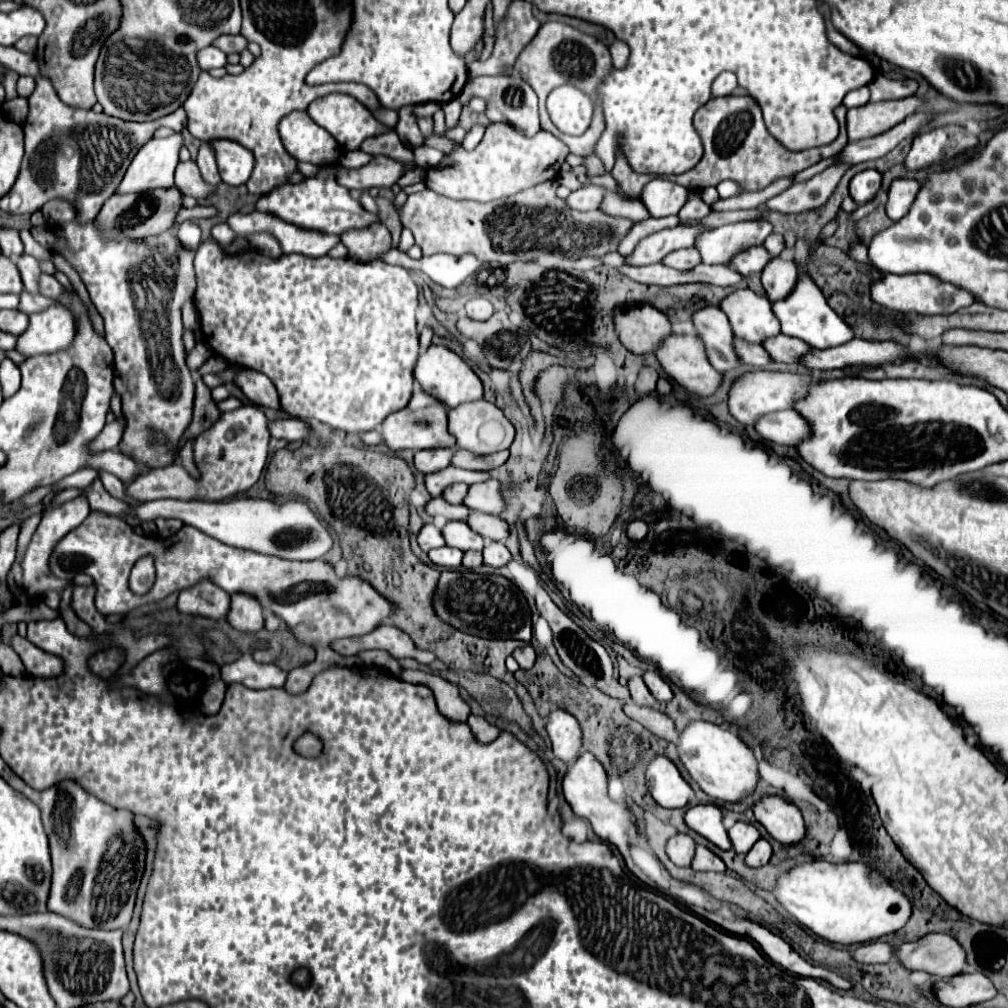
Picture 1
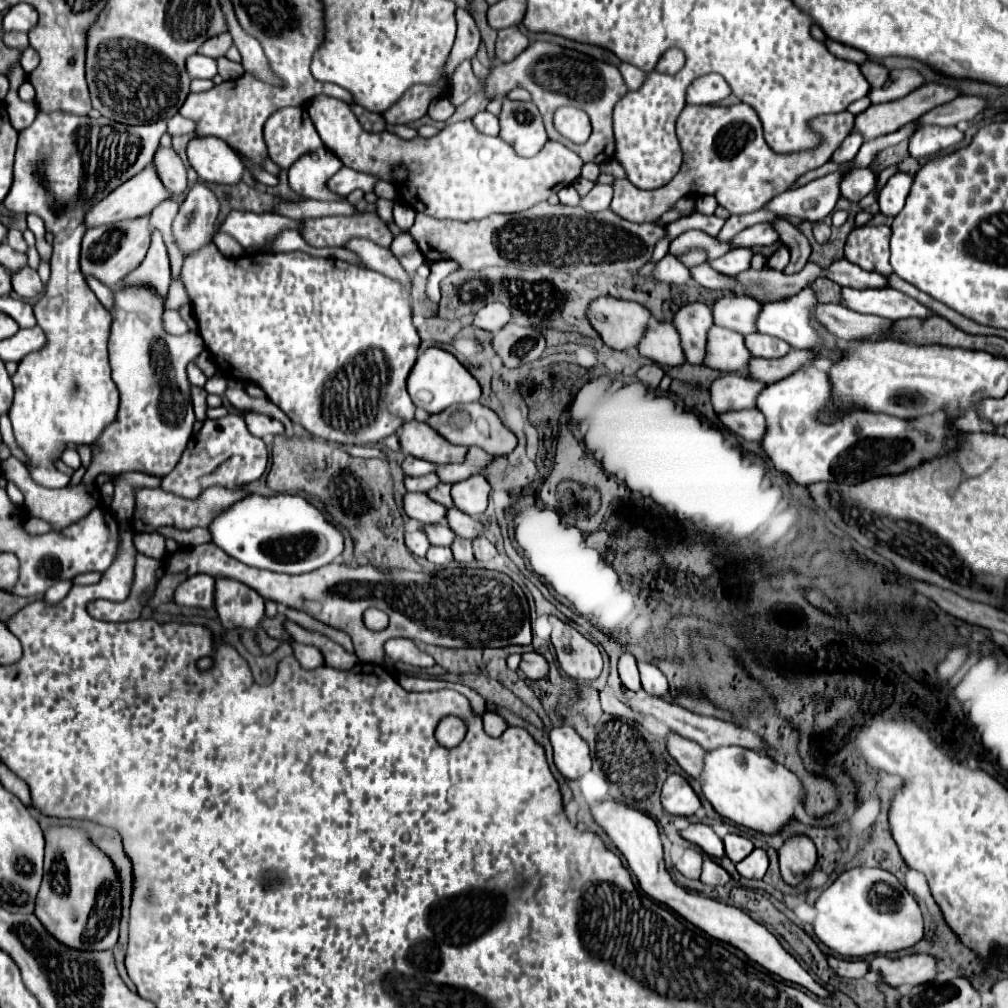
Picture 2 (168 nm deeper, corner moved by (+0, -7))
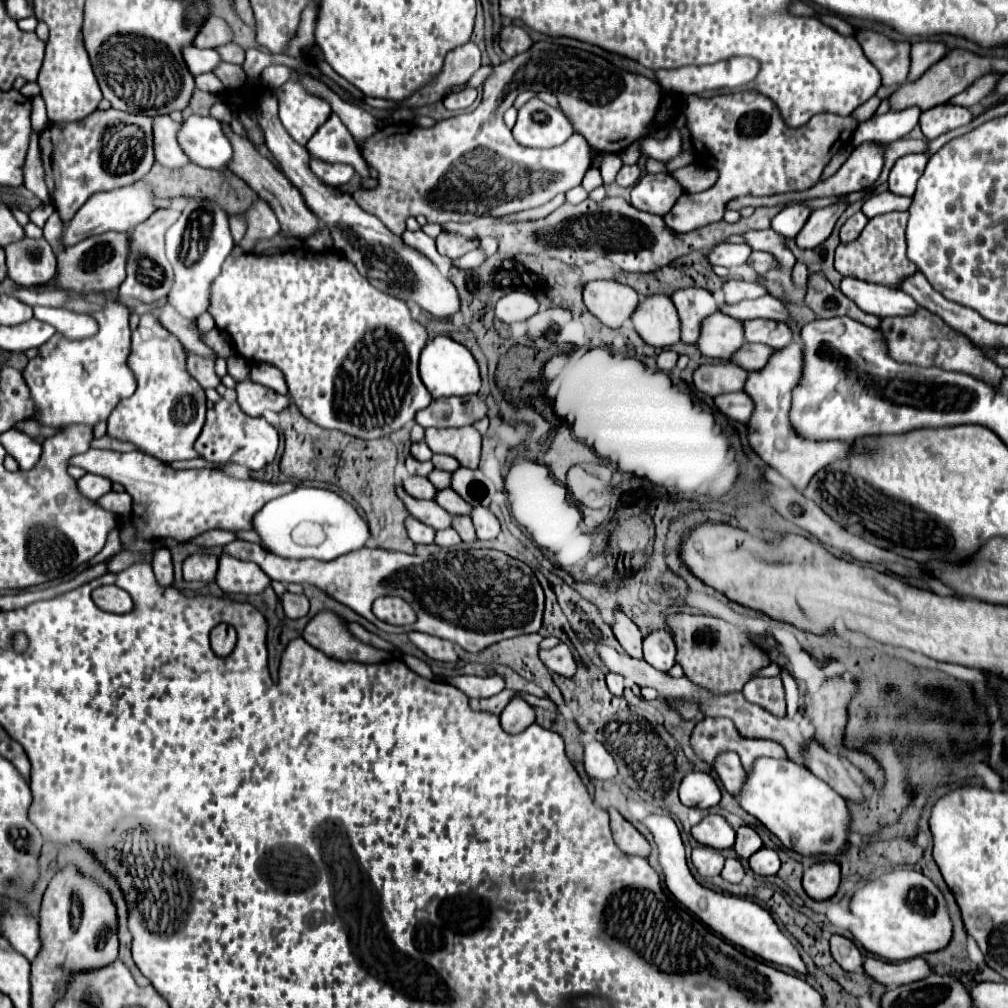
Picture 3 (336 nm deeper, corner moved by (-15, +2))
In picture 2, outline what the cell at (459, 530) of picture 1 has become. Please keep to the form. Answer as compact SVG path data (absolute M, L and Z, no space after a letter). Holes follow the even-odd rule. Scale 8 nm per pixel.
M433 524L433 526L423 526L423 532L427 534L429 542L435 546L451 546L455 534L449 530L447 524Z

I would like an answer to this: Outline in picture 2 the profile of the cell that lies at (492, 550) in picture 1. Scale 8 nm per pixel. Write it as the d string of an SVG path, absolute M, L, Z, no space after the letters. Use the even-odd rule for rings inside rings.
M477 536L473 540L473 552L475 552L477 560L489 560L489 558L493 558L497 554L495 546L485 536Z

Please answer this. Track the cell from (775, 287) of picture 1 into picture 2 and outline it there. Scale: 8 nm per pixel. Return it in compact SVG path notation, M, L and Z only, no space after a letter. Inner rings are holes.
M781 244L781 246L771 254L769 266L771 266L773 270L779 270L779 272L781 272L787 264L789 264L789 246Z

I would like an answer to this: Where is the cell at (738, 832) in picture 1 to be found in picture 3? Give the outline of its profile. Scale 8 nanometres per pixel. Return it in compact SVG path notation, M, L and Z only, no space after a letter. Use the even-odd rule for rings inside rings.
M742 825L742 827L736 831L736 845L734 845L734 849L736 849L738 857L748 859L748 857L754 855L760 847L762 847L762 839L758 837L758 833L756 833L752 827Z

